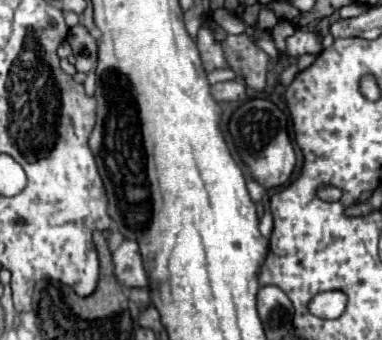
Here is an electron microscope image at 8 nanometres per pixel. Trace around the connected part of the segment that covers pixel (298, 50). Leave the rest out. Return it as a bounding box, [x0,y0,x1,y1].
[287,28,321,58]

